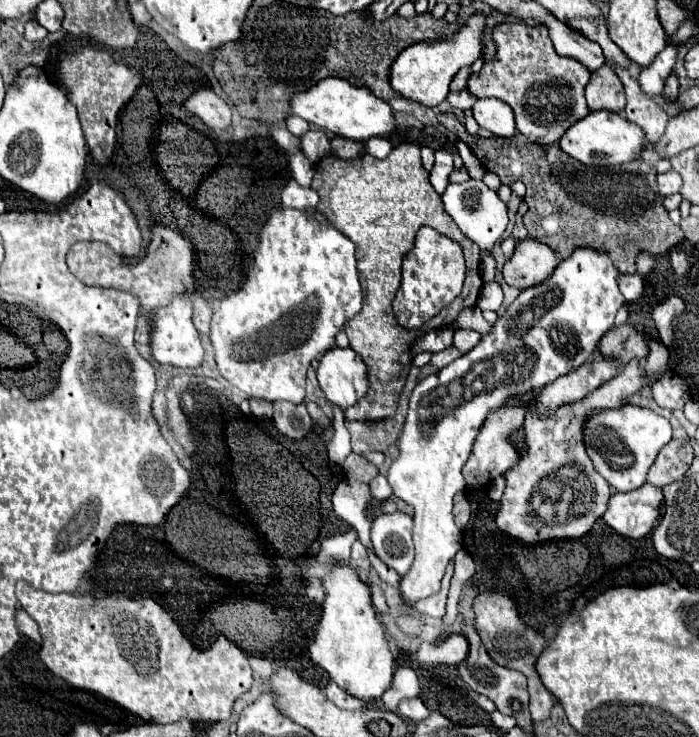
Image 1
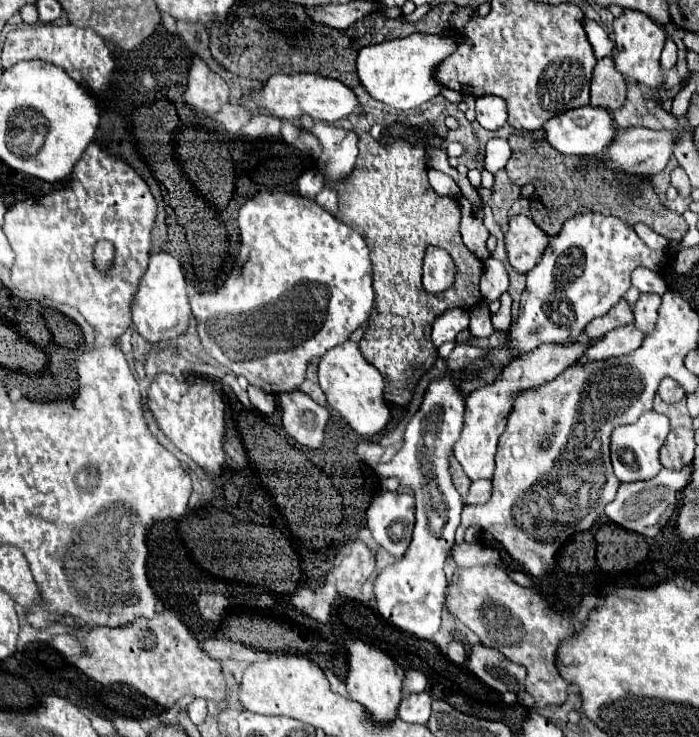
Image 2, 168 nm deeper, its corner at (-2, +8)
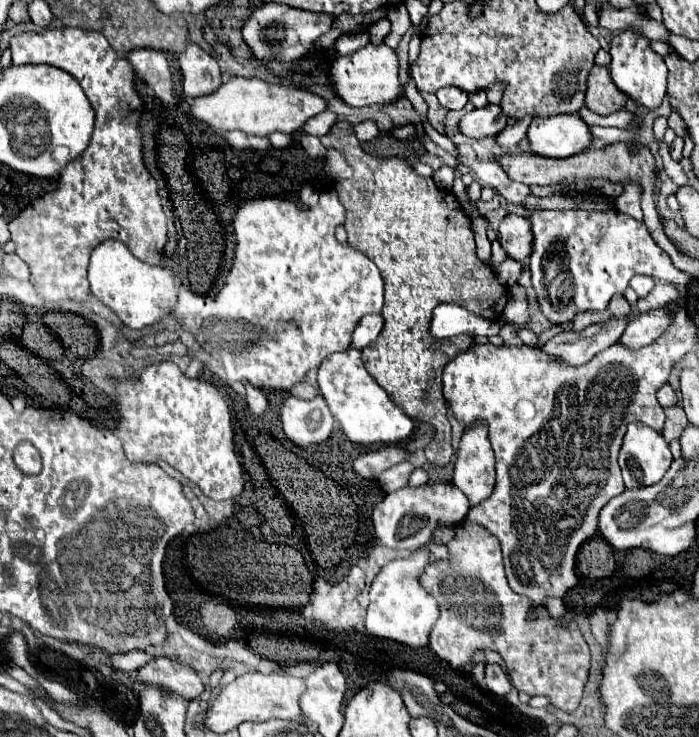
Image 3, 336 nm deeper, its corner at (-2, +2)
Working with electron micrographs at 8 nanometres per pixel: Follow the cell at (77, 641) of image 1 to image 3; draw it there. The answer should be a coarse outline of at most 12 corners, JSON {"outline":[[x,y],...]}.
{"outline":[[156,656],[140,678],[190,700],[204,692],[196,670]]}

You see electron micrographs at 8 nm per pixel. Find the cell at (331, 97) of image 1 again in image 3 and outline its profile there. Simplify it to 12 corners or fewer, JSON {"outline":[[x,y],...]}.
{"outline":[[234,76],[192,98],[196,120],[250,134],[292,134],[326,102],[308,90]]}

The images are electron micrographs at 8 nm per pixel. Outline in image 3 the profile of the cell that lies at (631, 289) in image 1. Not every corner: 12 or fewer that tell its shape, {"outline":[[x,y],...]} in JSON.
{"outline":[[634,276],[630,288],[640,298],[646,298],[654,288],[654,278]]}

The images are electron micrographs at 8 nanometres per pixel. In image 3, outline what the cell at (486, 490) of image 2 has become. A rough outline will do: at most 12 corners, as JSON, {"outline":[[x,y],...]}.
{"outline":[[452,484],[406,486],[374,508],[376,540],[394,550],[458,524],[468,498]]}

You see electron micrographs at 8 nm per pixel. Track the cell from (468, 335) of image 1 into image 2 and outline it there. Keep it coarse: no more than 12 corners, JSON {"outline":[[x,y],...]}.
{"outline":[[484,304],[470,310],[470,334],[490,338],[494,328]]}

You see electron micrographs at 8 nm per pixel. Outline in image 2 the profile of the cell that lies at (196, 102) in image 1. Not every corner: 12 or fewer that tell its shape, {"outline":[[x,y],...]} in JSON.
{"outline":[[194,56],[184,100],[192,110],[216,114],[230,88]]}

